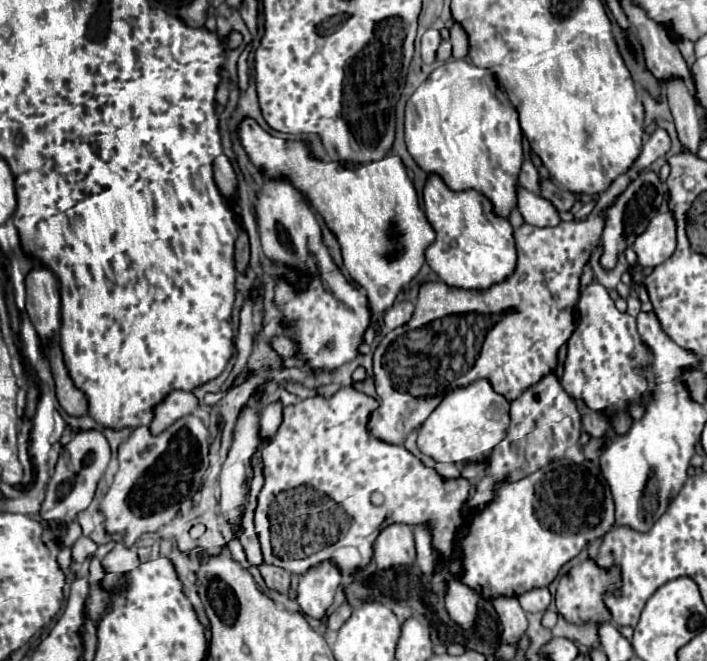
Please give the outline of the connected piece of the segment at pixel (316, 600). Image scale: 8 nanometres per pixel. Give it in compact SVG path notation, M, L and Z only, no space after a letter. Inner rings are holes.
M331 561L311 567L305 575L301 575L297 587L297 603L301 611L307 617L323 619L333 603L333 595L339 583L341 583L341 573Z

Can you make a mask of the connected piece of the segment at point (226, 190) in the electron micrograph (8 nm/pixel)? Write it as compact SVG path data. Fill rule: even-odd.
M219 155L213 161L213 179L215 179L215 185L221 191L221 195L225 195L227 199L235 197L237 177L235 177L235 171L233 171L233 167L225 155Z

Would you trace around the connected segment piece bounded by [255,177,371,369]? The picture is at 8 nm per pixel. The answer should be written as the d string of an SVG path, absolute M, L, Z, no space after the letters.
M265 179L255 199L255 221L261 237L263 253L283 265L295 267L311 277L309 289L297 293L283 279L275 281L275 303L285 313L285 325L293 329L293 339L299 343L299 357L305 357L313 369L337 369L353 361L369 327L371 311L363 291L349 285L345 275L335 267L323 245L321 227L301 191L287 179Z

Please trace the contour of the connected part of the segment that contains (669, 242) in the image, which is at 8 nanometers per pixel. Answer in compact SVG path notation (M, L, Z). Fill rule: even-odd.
M657 213L647 229L637 235L633 249L641 267L657 267L675 251L675 223L671 213Z

